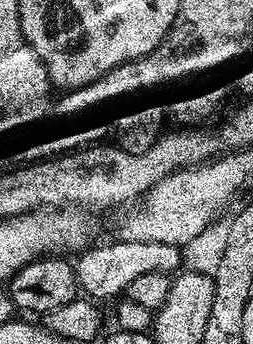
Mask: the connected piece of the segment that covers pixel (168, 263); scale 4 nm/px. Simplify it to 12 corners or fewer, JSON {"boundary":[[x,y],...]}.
{"boundary":[[116,239],[73,264],[96,302],[120,297],[141,274],[175,274],[169,242]]}

